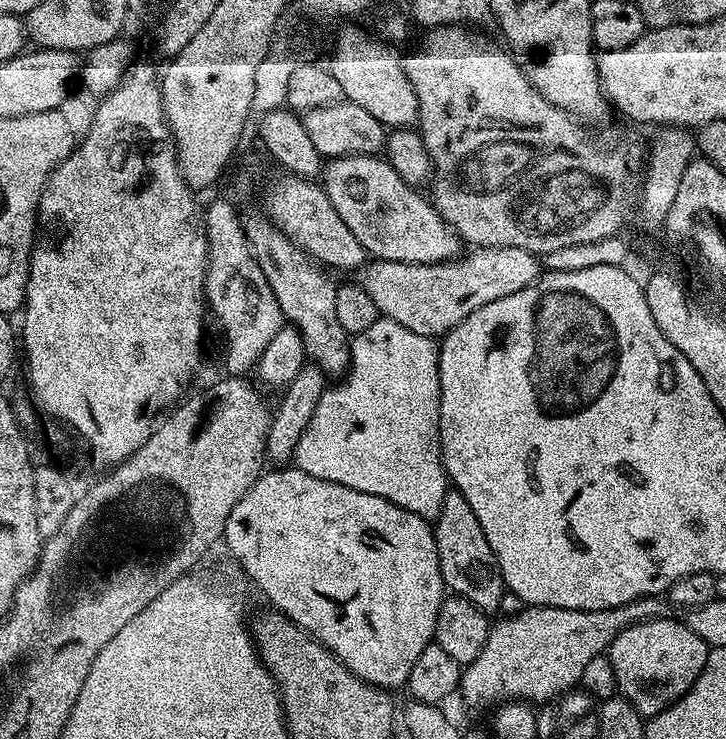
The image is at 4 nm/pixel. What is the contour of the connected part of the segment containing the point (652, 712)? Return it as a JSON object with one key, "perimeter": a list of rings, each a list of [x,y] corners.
{"perimeter":[[[668,619],[644,620],[622,630],[612,639],[606,653],[610,666],[614,666],[619,695],[629,700],[645,718],[657,716],[687,694],[698,674],[702,674],[710,651],[708,643],[698,638],[687,623]]]}

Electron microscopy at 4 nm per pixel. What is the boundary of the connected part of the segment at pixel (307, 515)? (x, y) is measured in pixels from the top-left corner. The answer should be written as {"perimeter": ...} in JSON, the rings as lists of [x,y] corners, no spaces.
{"perimeter":[[[280,466],[272,471],[276,472],[268,470],[261,474],[254,482],[254,486],[250,486],[250,490],[246,490],[246,494],[234,506],[234,510],[230,510],[230,518],[226,518],[226,526],[224,527],[224,535],[222,537],[223,547],[228,547],[229,554],[240,563],[237,564],[239,571],[243,572],[245,577],[254,585],[254,588],[257,588],[257,590],[272,603],[269,605],[271,605],[275,611],[280,612],[286,618],[290,618],[294,621],[303,632],[313,636],[323,648],[329,648],[357,678],[365,680],[367,684],[372,684],[376,688],[385,690],[397,690],[396,688],[403,689],[410,678],[410,670],[414,670],[414,661],[418,659],[418,654],[422,654],[422,650],[426,650],[426,646],[433,643],[436,634],[436,623],[438,622],[438,610],[442,606],[442,602],[446,595],[442,570],[438,566],[438,546],[436,545],[436,533],[433,525],[427,520],[418,518],[418,514],[410,514],[410,510],[402,510],[402,506],[394,506],[394,502],[386,502],[386,498],[378,498],[374,494],[362,494],[358,490],[350,490],[350,486],[342,486],[338,482],[326,482],[322,478],[314,478],[295,466]]]}

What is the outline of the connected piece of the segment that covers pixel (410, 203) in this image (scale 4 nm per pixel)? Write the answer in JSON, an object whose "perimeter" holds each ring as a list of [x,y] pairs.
{"perimeter":[[[379,155],[350,156],[331,159],[322,174],[322,187],[342,217],[342,222],[353,231],[367,255],[386,261],[400,261],[407,264],[436,264],[455,259],[462,247],[460,238],[438,214],[435,205],[412,186],[409,186],[387,159]]]}

